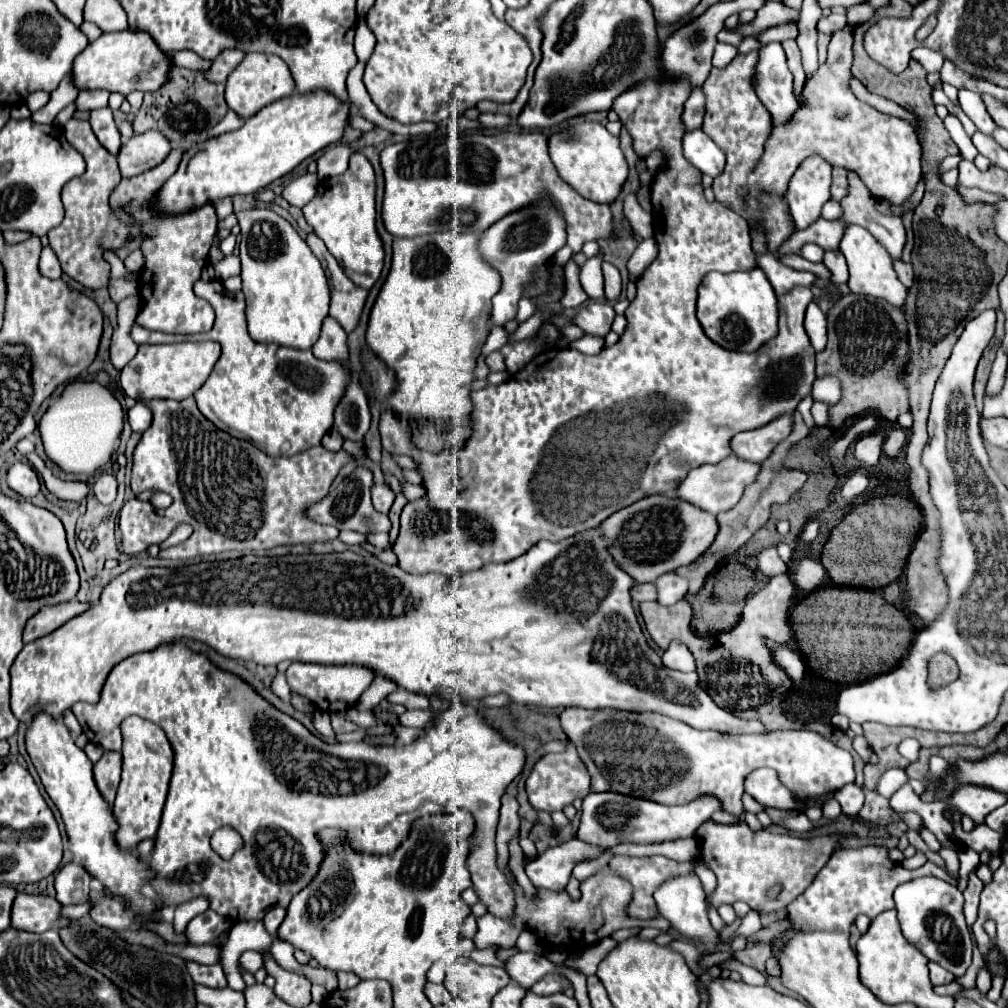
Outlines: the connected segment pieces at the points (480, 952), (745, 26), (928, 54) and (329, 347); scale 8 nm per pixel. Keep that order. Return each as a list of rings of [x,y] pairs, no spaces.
[[[474,949],[470,953],[470,957],[476,961],[476,963],[484,963],[484,965],[494,965],[494,967],[505,968],[504,961],[500,961],[492,949]]]
[[[768,1],[758,13],[756,13],[756,19],[750,21],[750,23],[738,23],[734,29],[734,33],[740,33],[744,37],[750,37],[750,35],[756,35],[760,33],[762,29],[768,29],[768,27],[776,27],[776,25],[782,25],[782,23],[788,23],[788,21],[796,21],[798,19],[798,11],[782,5],[782,3],[776,3],[776,1]]]
[[[918,47],[912,51],[912,57],[928,71],[928,73],[938,73],[942,67],[942,55],[924,47]]]
[[[330,315],[322,321],[322,331],[318,341],[312,347],[312,353],[320,359],[348,359],[346,349],[346,331],[340,327],[338,321],[334,321]]]

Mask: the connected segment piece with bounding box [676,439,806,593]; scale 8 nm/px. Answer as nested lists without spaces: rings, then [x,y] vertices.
[[[784,439],[782,445],[780,443],[776,445],[776,449],[772,451],[772,455],[760,465],[760,473],[756,475],[756,481],[750,483],[744,489],[744,495],[736,503],[736,507],[732,507],[730,511],[724,511],[724,513],[720,513],[716,517],[718,519],[718,535],[716,535],[714,543],[708,547],[708,551],[702,553],[692,565],[686,565],[686,567],[676,569],[678,575],[682,575],[684,579],[688,579],[688,585],[690,585],[688,587],[688,593],[698,593],[702,589],[708,573],[714,569],[714,565],[722,557],[726,557],[726,555],[734,553],[736,549],[740,549],[754,535],[754,531],[758,531],[760,527],[764,527],[764,523],[770,517],[770,505],[772,503],[786,503],[792,497],[792,493],[798,491],[804,485],[806,473],[802,473],[802,471],[788,471],[788,469],[782,467],[782,459],[786,457],[788,449],[790,449],[788,447],[788,439]]]

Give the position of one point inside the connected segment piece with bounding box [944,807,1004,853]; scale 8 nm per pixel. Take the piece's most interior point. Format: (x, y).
(985, 839)

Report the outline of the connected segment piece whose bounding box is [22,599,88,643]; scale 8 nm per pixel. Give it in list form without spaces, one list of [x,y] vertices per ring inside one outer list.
[[[70,599],[66,603],[58,603],[58,605],[42,607],[36,615],[32,615],[26,621],[26,627],[24,627],[24,633],[22,633],[24,643],[36,641],[38,637],[44,637],[44,635],[52,633],[54,629],[64,625],[64,621],[80,615],[86,607],[88,607],[86,603],[80,603],[76,599]]]

